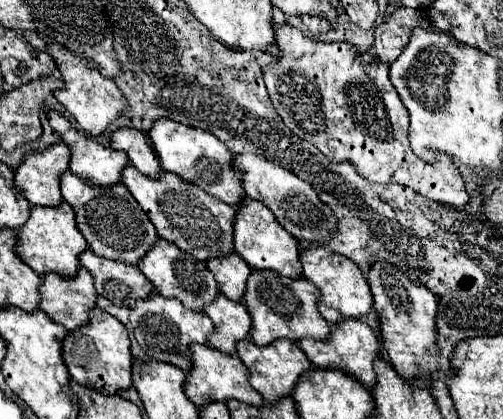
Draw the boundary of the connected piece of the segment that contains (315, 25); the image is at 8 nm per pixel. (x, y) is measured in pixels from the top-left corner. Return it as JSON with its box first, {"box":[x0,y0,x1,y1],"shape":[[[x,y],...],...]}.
{"box":[301,16,331,38],"shape":[[[303,16],[301,20],[303,20],[303,24],[305,24],[305,28],[307,28],[307,32],[309,32],[309,36],[311,36],[311,38],[319,38],[321,34],[325,34],[325,32],[331,28],[331,26],[327,26],[327,22],[325,22],[325,20],[321,20],[321,18]]]}

